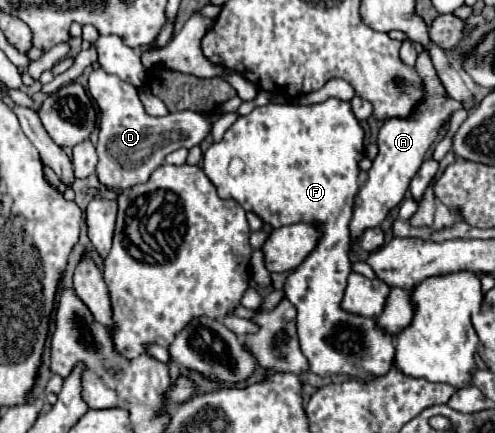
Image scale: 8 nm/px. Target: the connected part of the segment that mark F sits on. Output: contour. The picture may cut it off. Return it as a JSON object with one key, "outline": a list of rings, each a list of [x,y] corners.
{"outline":[[[327,99],[325,103],[311,107],[287,103],[263,105],[255,107],[249,115],[239,117],[227,129],[223,141],[213,143],[203,155],[203,171],[217,187],[219,197],[235,199],[245,211],[257,213],[273,229],[299,221],[323,223],[323,237],[317,249],[285,281],[285,297],[297,307],[297,331],[301,351],[309,359],[311,373],[321,377],[335,373],[345,373],[359,379],[367,379],[371,375],[379,377],[389,371],[395,357],[393,337],[389,333],[381,333],[381,329],[377,329],[375,325],[375,319],[353,317],[339,307],[347,285],[347,275],[351,273],[349,221],[353,213],[353,199],[359,191],[357,165],[363,159],[363,137],[365,133],[353,111],[349,109],[349,103],[339,99]]]}

